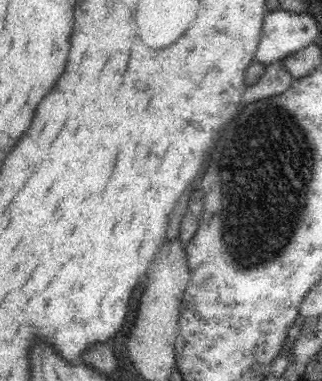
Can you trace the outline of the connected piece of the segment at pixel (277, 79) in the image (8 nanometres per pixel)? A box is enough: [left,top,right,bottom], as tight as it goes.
[241,61,294,104]

